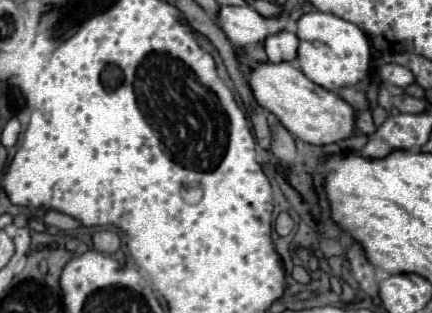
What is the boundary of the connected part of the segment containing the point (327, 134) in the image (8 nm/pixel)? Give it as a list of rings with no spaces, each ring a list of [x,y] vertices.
[[[260,62],[250,70],[250,88],[256,102],[272,112],[282,126],[294,136],[308,144],[332,144],[354,134],[354,110],[336,94],[326,88],[320,88],[304,76],[300,68],[294,68],[290,62]]]

